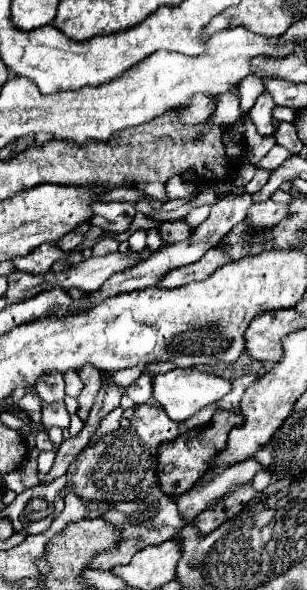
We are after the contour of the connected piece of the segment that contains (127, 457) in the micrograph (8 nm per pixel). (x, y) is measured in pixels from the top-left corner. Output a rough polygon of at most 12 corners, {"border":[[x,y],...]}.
{"border":[[142,403],[90,443],[68,483],[86,501],[132,501],[158,485],[178,423]]}

